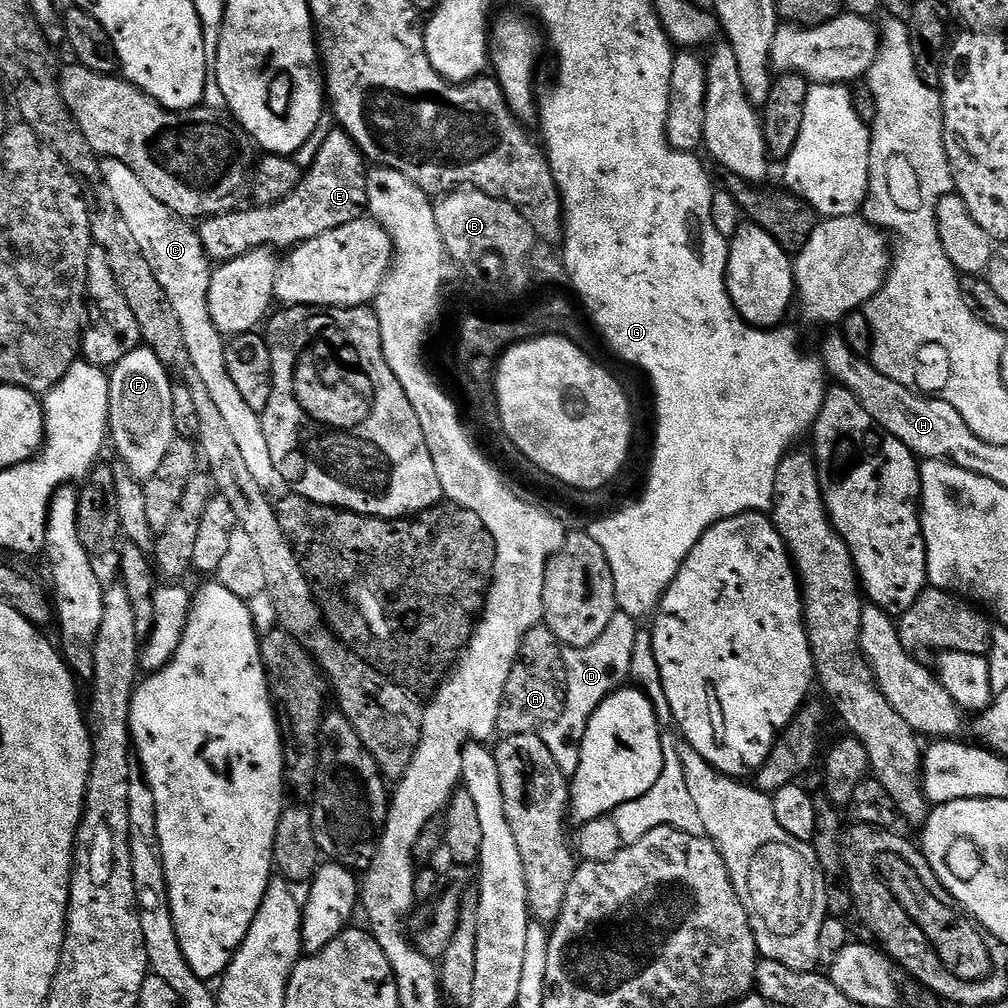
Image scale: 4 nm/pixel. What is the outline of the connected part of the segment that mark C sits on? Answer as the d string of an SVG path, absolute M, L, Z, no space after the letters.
M101 159L100 169L106 182L106 190L110 190L110 198L114 198L114 206L118 206L118 214L130 226L130 234L134 234L134 242L138 242L138 250L150 264L158 286L172 307L174 318L178 318L178 326L182 328L182 338L186 342L186 354L190 354L192 372L195 379L206 386L214 407L222 414L227 429L230 430L234 443L242 454L246 467L254 477L254 482L262 489L271 489L278 477L274 470L274 461L270 458L270 450L266 447L266 434L262 430L261 413L250 410L242 399L242 394L234 387L230 379L230 370L226 370L225 337L214 326L208 309L208 291L210 278L214 268L200 242L199 231L189 221L176 216L146 186L142 186L138 176L124 162Z

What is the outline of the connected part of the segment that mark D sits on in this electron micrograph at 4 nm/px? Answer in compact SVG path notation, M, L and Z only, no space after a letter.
M617 611L610 623L602 632L601 638L590 646L564 648L563 662L566 664L566 673L570 692L566 712L558 724L548 728L542 736L550 754L554 756L555 764L562 770L564 776L571 777L577 772L580 761L580 744L585 736L586 726L594 714L594 710L607 698L610 693L621 687L631 675L630 659L634 650L634 639L640 631L635 617Z

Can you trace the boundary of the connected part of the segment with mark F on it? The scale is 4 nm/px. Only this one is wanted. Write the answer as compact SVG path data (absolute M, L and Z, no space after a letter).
M146 346L135 348L111 369L108 378L108 430L123 467L133 480L146 481L158 470L170 442L177 440L174 410L170 406L173 377L164 363Z

